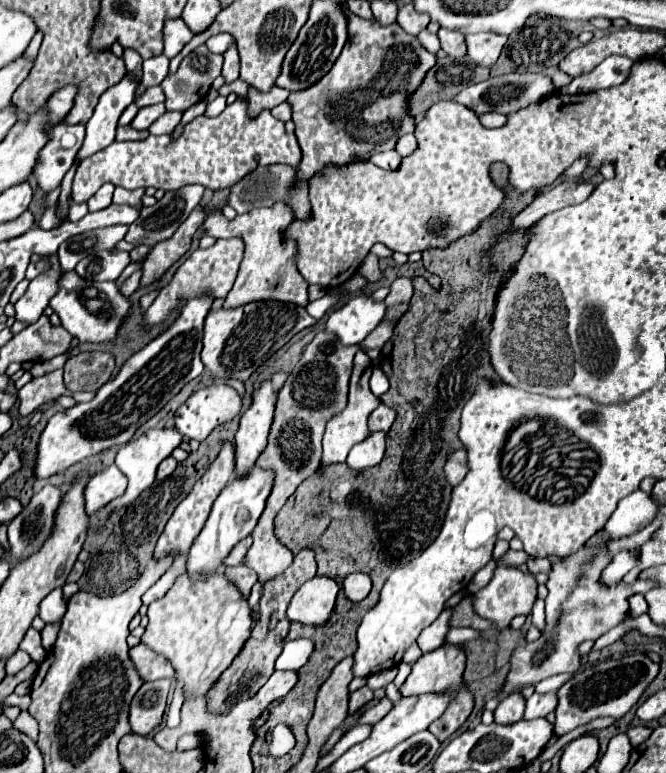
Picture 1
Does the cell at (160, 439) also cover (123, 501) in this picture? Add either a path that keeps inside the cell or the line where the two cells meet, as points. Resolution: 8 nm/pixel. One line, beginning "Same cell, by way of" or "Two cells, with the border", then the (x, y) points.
Same cell, by way of (124, 500)

